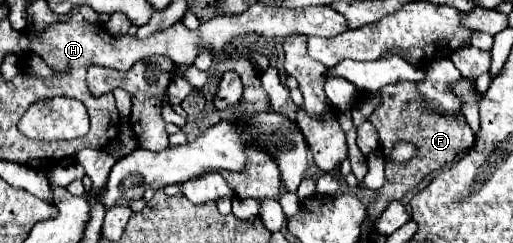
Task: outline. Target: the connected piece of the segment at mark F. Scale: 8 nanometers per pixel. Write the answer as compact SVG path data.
M399 82L399 84L387 85L378 92L379 96L383 96L381 106L375 110L375 114L369 116L369 120L373 122L373 126L377 128L379 136L381 136L381 152L385 154L385 150L389 150L391 144L399 142L399 140L413 142L419 148L419 152L405 166L391 166L391 162L385 162L387 182L383 184L381 190L377 190L375 202L369 202L369 206L367 206L371 220L379 218L389 202L401 200L425 176L439 172L449 162L455 162L475 144L475 134L471 132L463 114L449 118L449 116L439 116L435 112L429 112L421 106L421 98L417 94L415 82Z

